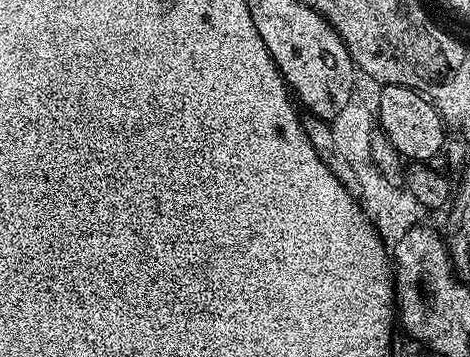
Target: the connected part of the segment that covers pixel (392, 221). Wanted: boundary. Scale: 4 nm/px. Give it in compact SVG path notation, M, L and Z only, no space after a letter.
M359 72L355 74L352 94L348 97L344 109L330 121L332 136L339 153L351 165L355 172L356 189L359 189L358 199L362 209L378 231L379 239L388 247L393 247L419 220L419 206L409 190L401 184L395 185L384 177L383 173L371 163L372 143L375 133L378 133L378 115L380 93L383 86L375 78Z

